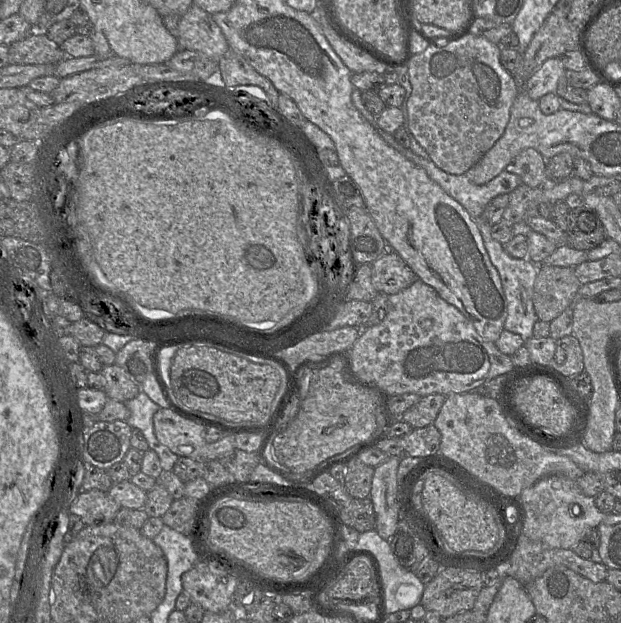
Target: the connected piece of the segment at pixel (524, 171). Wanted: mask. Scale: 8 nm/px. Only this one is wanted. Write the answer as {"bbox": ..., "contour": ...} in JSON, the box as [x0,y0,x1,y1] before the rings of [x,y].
{"bbox":[505,148,547,189],"contour":[[[526,148],[506,166],[505,171],[518,175],[523,184],[534,189],[547,183],[546,162],[538,151]]]}

